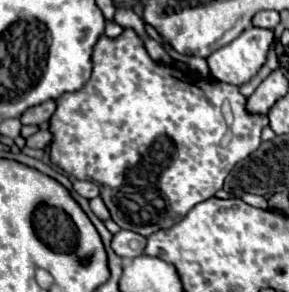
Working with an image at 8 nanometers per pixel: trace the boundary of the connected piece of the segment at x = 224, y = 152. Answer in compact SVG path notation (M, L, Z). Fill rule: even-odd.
M124 28L124 32L118 38L108 38L106 34L100 36L96 42L96 48L92 48L92 76L86 82L86 86L78 92L64 94L56 100L56 112L50 118L50 132L52 132L52 144L50 144L50 162L60 166L66 174L78 178L78 180L92 180L100 184L100 198L104 200L106 208L110 210L110 218L122 228L132 230L140 236L150 236L152 232L172 228L172 224L180 222L198 202L212 198L224 184L224 178L228 172L246 156L250 156L260 146L260 132L268 126L266 116L256 116L246 112L246 98L238 92L232 84L222 84L214 80L206 80L196 73L183 73L173 65L164 65L154 62L150 54L144 48L142 38L132 30Z

